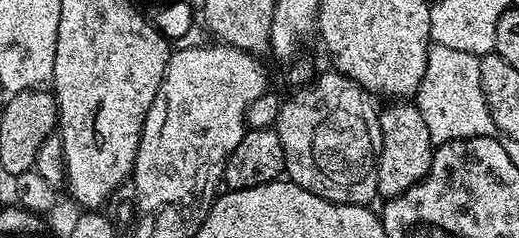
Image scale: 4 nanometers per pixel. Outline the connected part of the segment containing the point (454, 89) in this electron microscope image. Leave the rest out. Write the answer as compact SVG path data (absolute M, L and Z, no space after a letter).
M431 45L428 52L428 64L424 68L424 80L416 95L416 105L420 116L424 116L424 124L428 124L428 136L432 141L441 144L461 138L472 138L472 132L478 130L478 102L474 100L478 100L478 90L481 86L479 55L460 52L457 48Z

